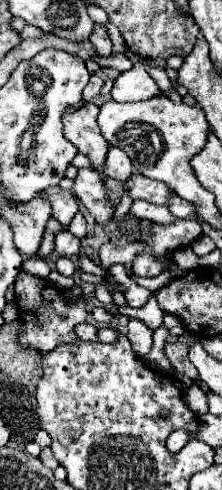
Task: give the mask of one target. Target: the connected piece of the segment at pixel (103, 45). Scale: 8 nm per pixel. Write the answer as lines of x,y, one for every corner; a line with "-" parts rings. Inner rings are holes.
94,24
94,30
92,30
92,36
90,36
90,42
98,48
100,56
110,56
112,42
110,42
110,38
108,38
108,30
106,30
106,26
102,26
102,24

